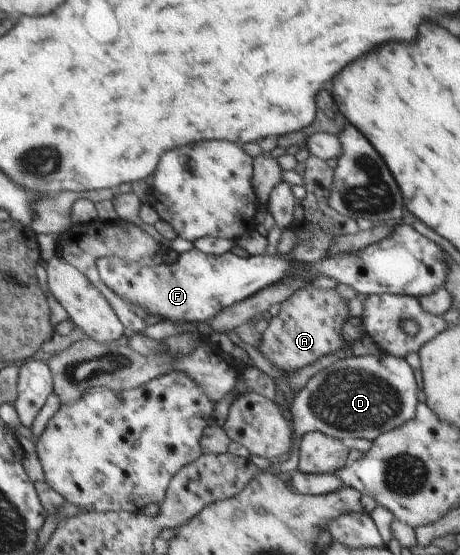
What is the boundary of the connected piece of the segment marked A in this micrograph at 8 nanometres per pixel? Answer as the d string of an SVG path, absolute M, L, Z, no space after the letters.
M311 282L305 287L297 289L293 295L281 304L281 312L264 334L264 341L256 347L263 357L279 367L285 375L299 373L299 369L311 369L311 365L319 365L323 357L335 354L336 350L347 345L347 321L351 321L351 301L337 293L334 289L329 291L315 287Z

